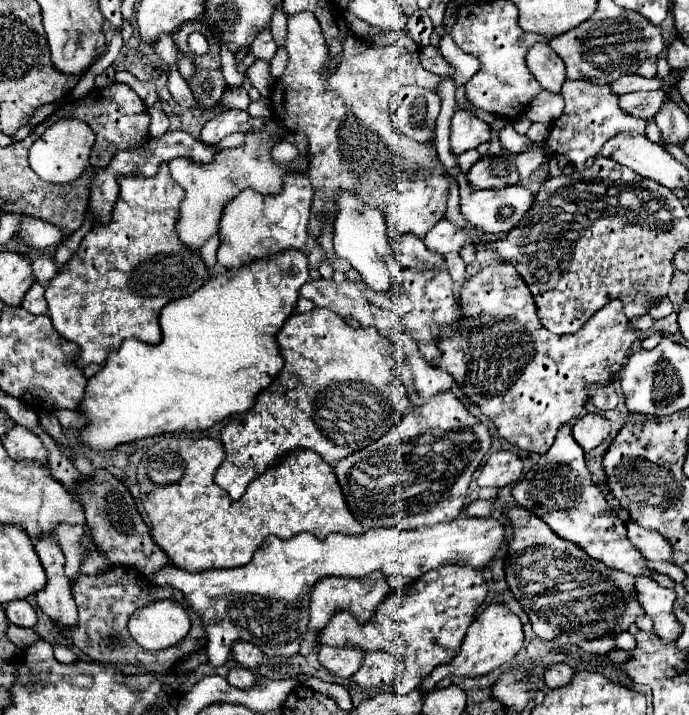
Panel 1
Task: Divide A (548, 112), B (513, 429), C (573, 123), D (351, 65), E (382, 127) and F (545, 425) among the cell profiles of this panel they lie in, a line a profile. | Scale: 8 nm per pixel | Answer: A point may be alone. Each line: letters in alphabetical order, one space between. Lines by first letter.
A
B F
C
D E

